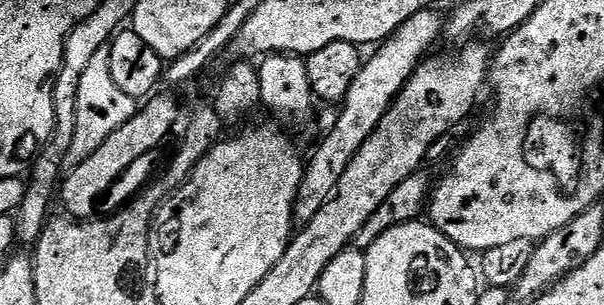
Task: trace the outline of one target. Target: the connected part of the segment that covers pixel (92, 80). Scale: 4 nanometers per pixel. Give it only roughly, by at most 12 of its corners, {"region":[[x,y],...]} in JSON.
{"region":[[110,45],[94,53],[75,94],[62,169],[86,161],[136,115],[110,77]]}

